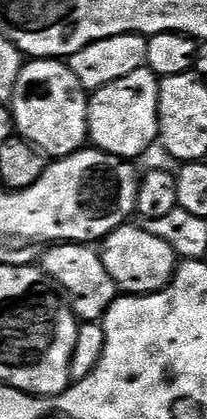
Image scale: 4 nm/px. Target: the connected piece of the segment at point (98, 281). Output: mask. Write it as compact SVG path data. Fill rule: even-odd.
M67 242L54 244L40 259L40 265L46 275L57 282L61 293L68 299L74 317L79 323L101 322L105 318L108 308L120 297L118 285L108 276L108 268L104 268L101 253L93 245Z

